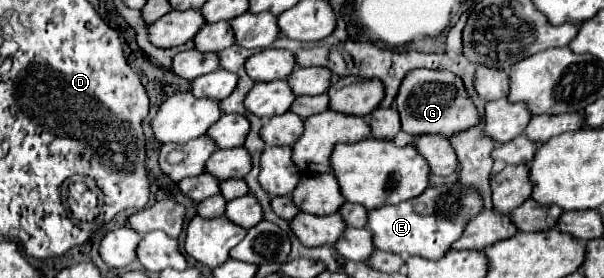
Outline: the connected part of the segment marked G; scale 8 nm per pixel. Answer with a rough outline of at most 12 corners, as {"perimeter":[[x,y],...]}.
{"perimeter":[[413,70],[395,106],[403,132],[449,138],[481,122],[463,80]]}

